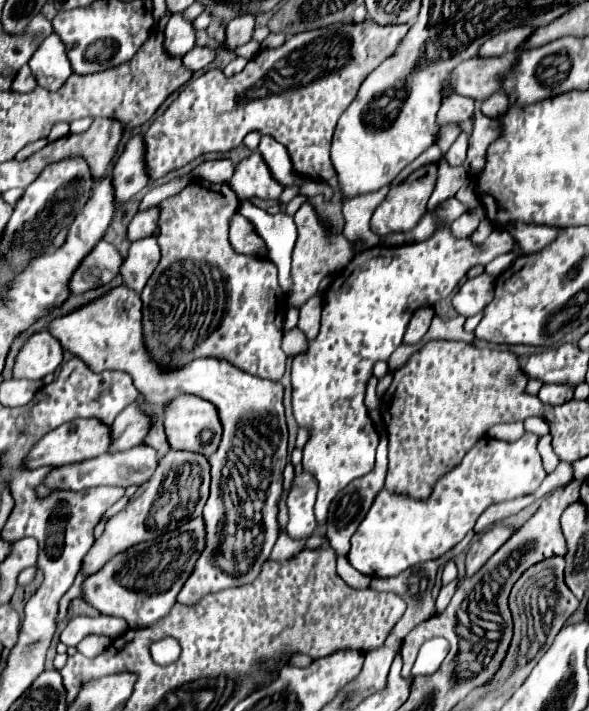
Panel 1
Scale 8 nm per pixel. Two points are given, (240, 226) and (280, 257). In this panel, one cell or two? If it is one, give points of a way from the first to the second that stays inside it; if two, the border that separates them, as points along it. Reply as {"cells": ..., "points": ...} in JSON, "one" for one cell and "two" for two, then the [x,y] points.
{"cells":"two","points":[[238,211],[239,214],[247,217],[247,220],[251,222],[259,236],[264,240],[268,248],[266,254]]}

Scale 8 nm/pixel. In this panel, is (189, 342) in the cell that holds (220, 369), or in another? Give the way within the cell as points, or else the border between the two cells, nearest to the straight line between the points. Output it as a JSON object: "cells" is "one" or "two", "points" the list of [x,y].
{"cells":"two","points":[[177,368],[189,365],[193,360],[199,358],[218,358],[227,360],[227,362],[231,362],[237,368],[248,373]]}

